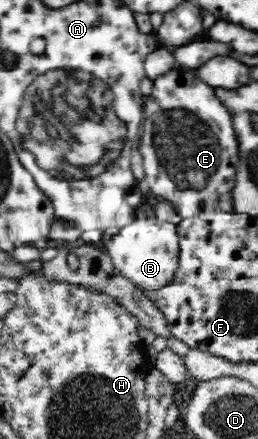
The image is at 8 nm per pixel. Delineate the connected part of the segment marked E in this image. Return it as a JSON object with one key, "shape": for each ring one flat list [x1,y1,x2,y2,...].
{"shape":[[175,68,156,78,150,95,145,98,147,100,143,104,143,110,147,120,143,122,145,132,139,152,145,170,144,180,150,186,150,191,172,204,175,220,197,216,203,210,233,212,231,190,235,188,241,150,231,113,219,100,215,89,195,76,195,70]]}

